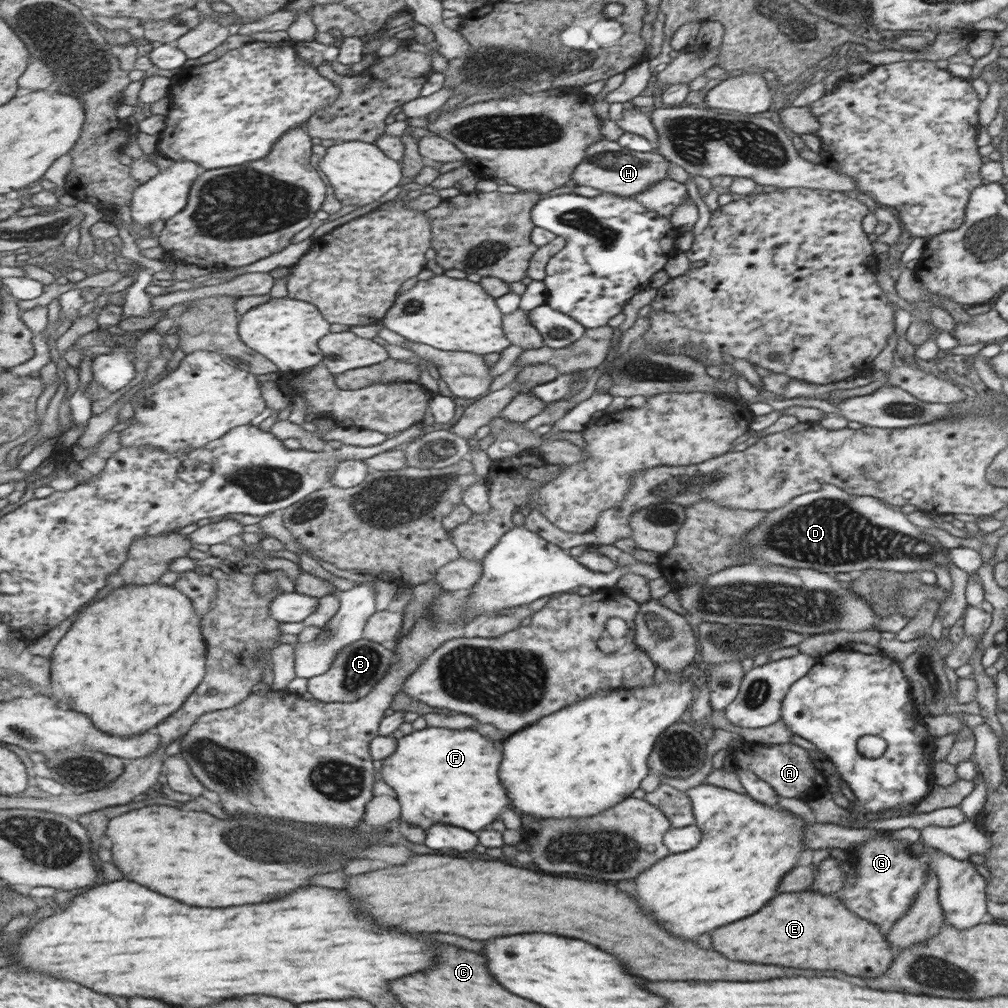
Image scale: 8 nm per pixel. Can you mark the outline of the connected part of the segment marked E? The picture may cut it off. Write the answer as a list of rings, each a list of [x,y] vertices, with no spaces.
[[[785,892],[773,898],[765,910],[757,910],[749,918],[731,922],[729,926],[721,926],[711,932],[713,950],[721,950],[721,954],[729,954],[729,958],[745,960],[745,962],[769,962],[777,966],[789,968],[813,968],[813,970],[839,970],[849,976],[859,978],[875,978],[885,973],[891,964],[893,950],[889,941],[879,934],[879,928],[871,922],[865,922],[859,915],[849,912],[837,898],[825,896],[821,892]]]

